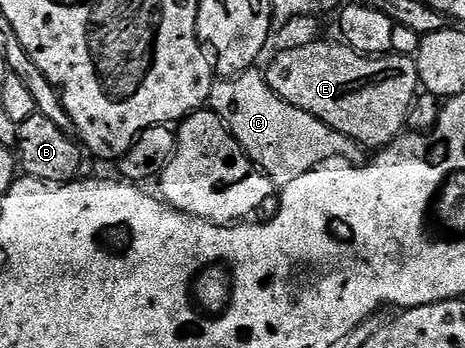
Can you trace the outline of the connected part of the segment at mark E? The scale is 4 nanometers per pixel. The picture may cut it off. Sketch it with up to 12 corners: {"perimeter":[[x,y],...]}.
{"perimeter":[[300,44],[266,68],[290,106],[379,150],[421,87],[411,56]]}

